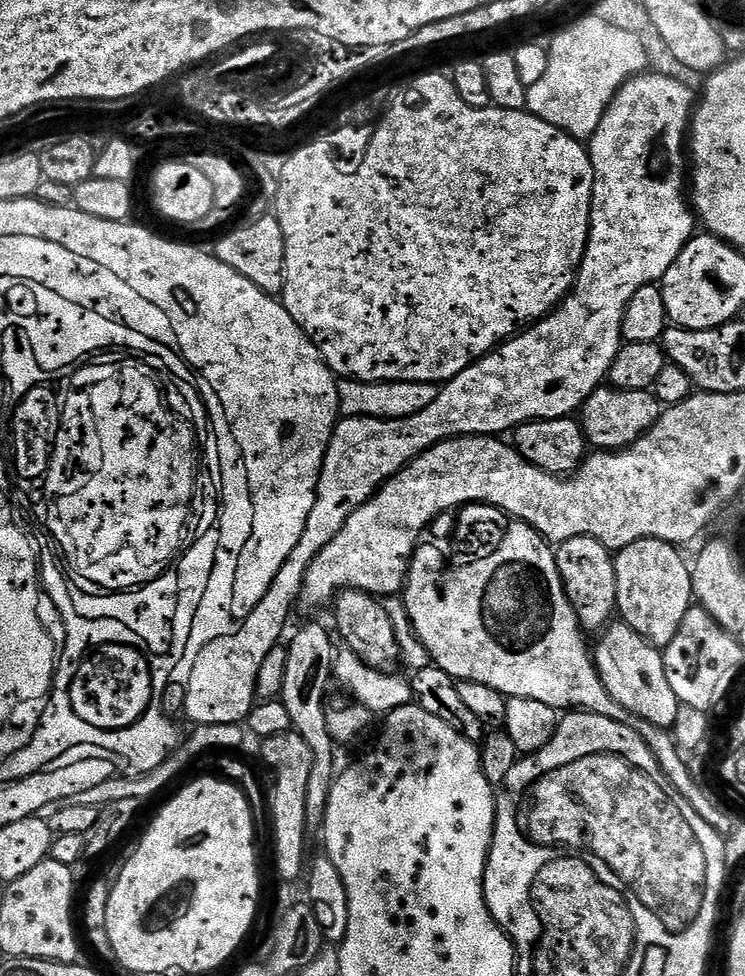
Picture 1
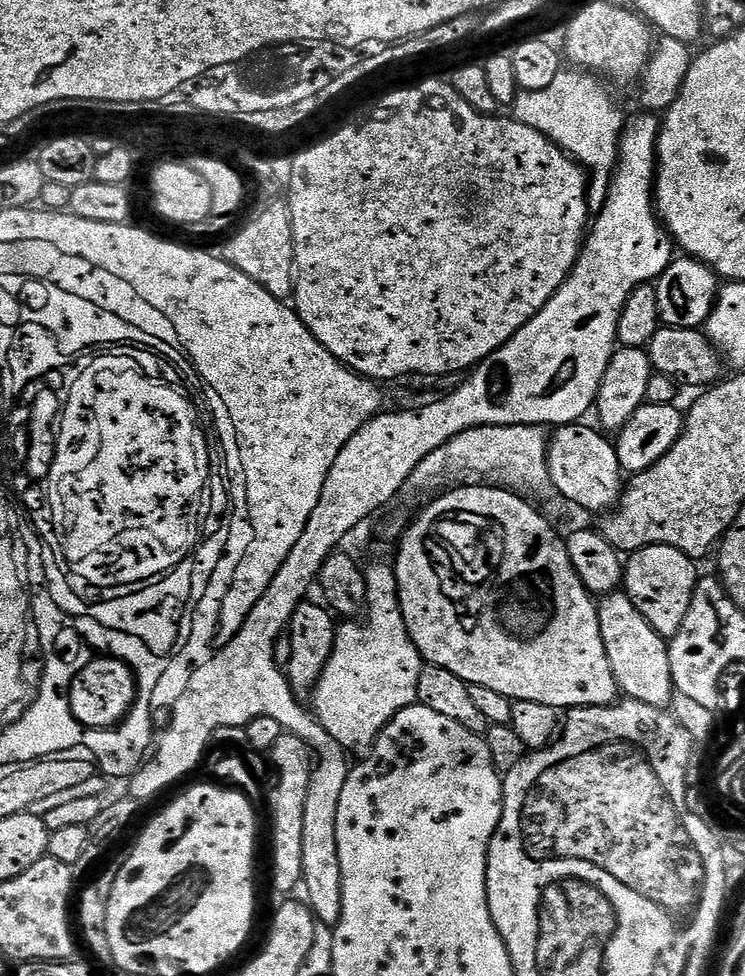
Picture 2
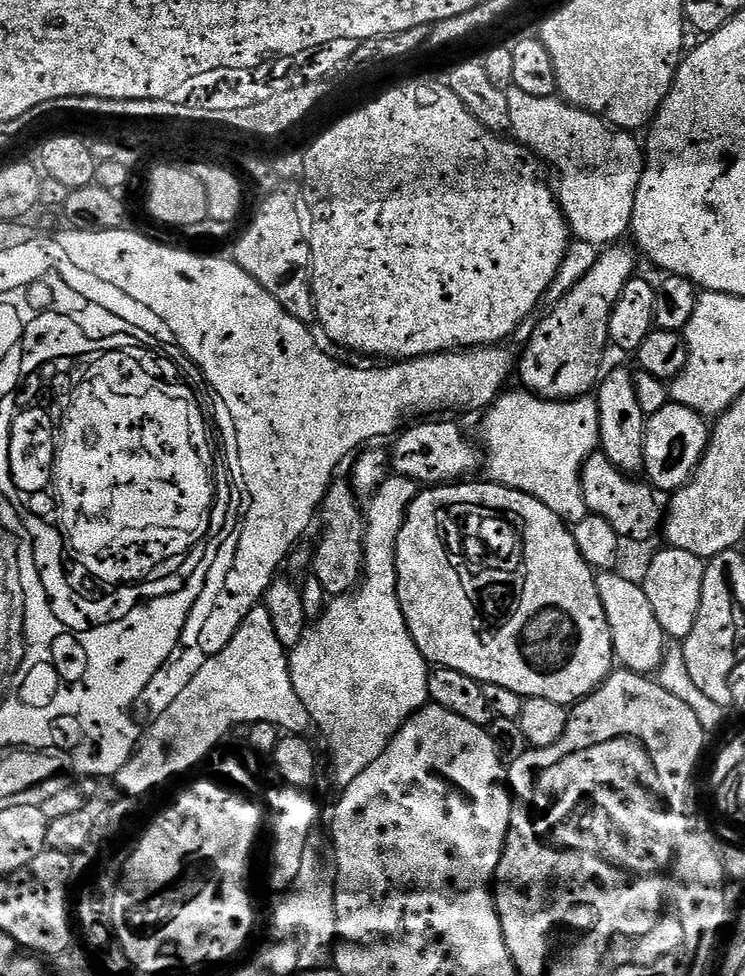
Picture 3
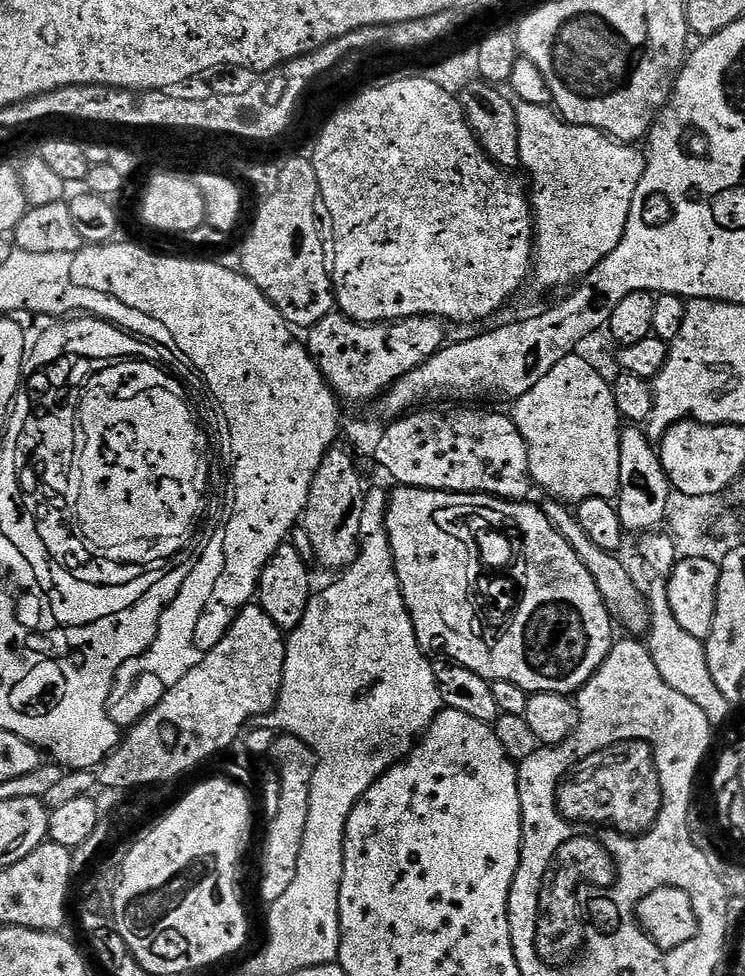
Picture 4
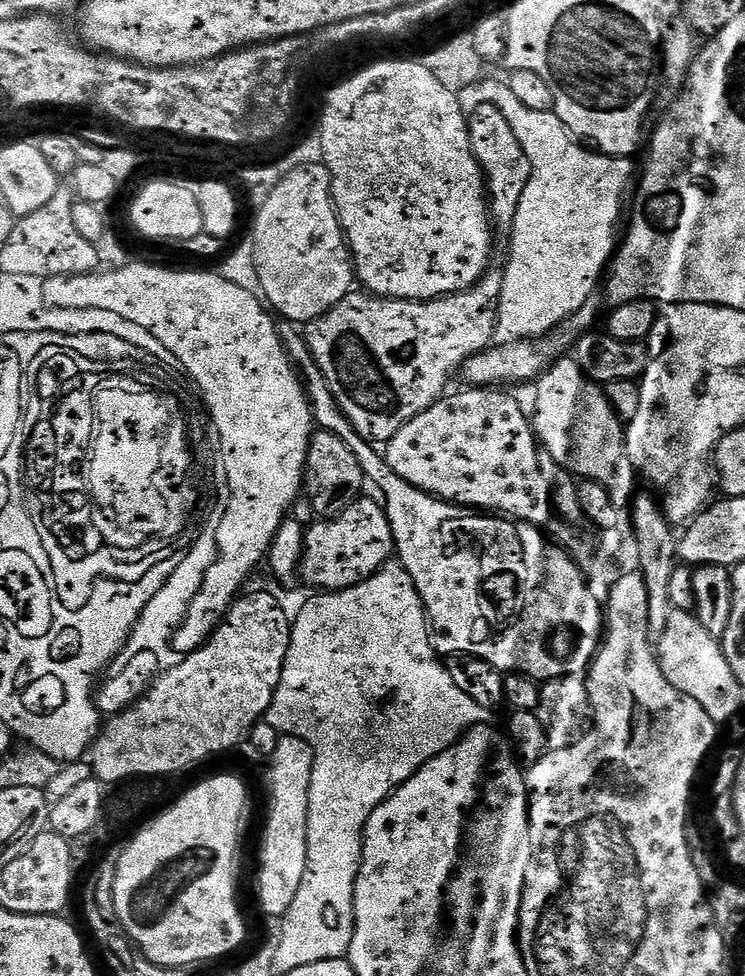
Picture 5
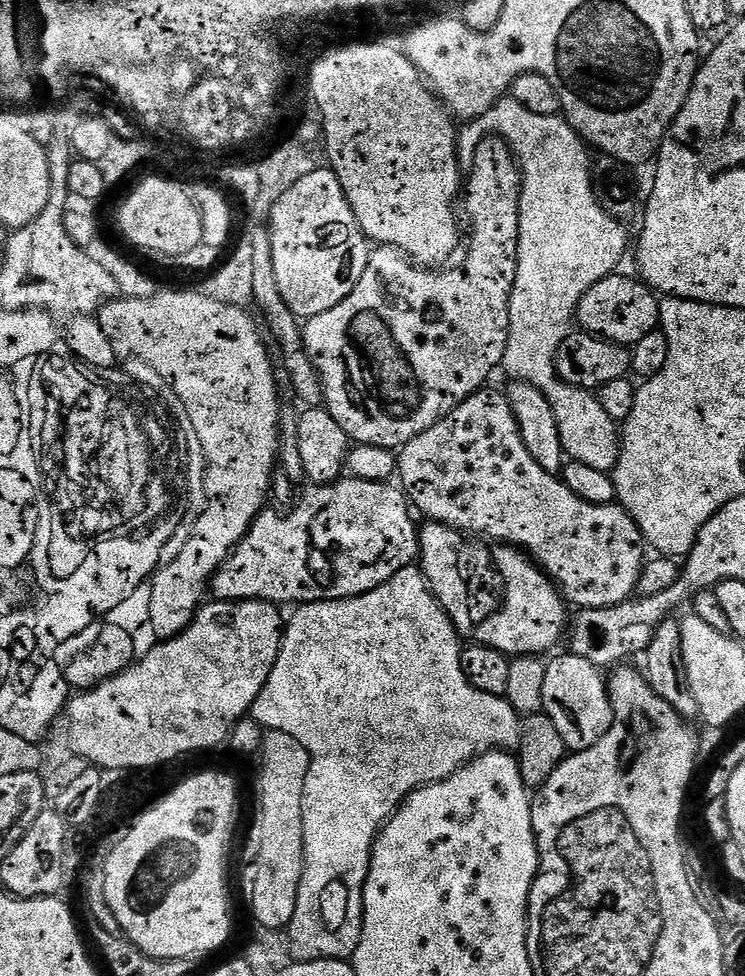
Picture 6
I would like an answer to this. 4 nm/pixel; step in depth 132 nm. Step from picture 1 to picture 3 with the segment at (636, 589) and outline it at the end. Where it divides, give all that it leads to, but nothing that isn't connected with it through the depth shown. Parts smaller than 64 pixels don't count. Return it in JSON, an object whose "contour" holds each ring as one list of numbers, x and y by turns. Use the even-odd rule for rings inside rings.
{"contour":[[664,546,664,549,653,558,644,572,642,587,646,598,650,598,650,610,658,618,665,637,683,642,694,630,694,618,698,618,698,606,702,602,702,578,705,561,699,556,690,554,690,550]]}

